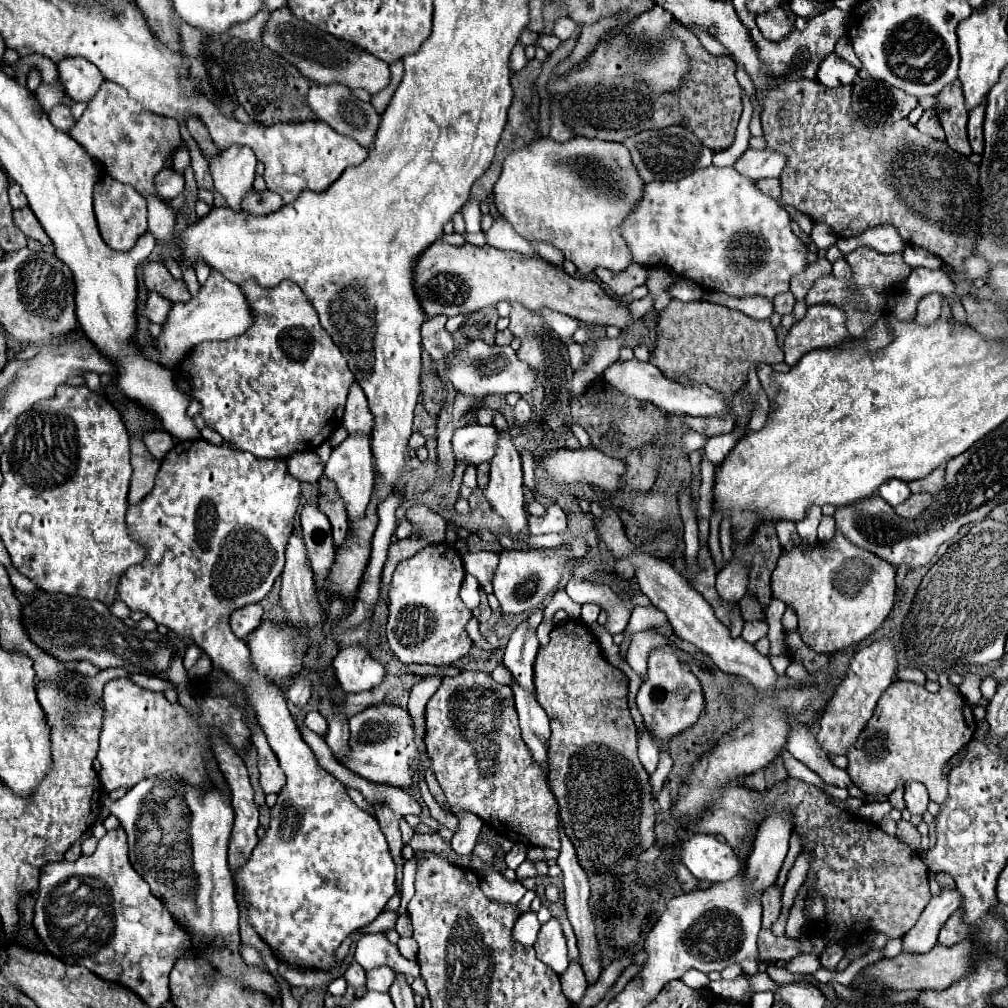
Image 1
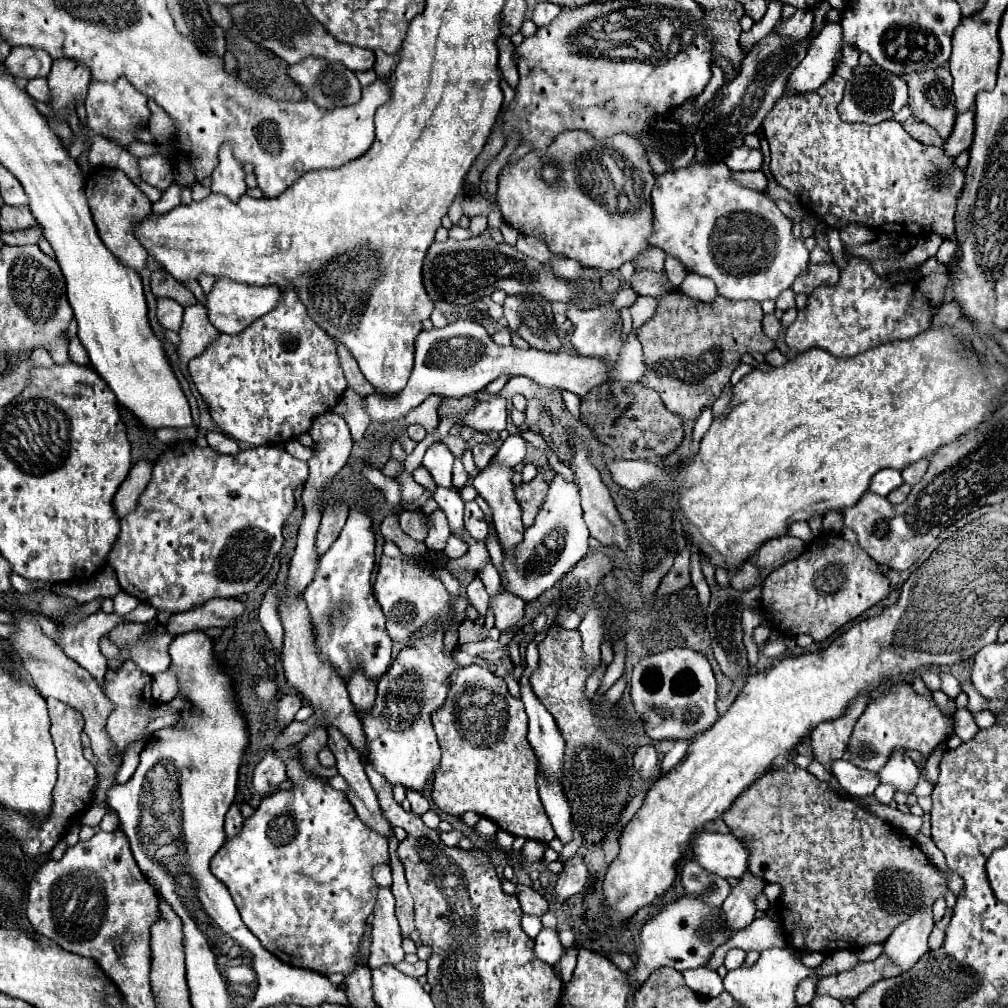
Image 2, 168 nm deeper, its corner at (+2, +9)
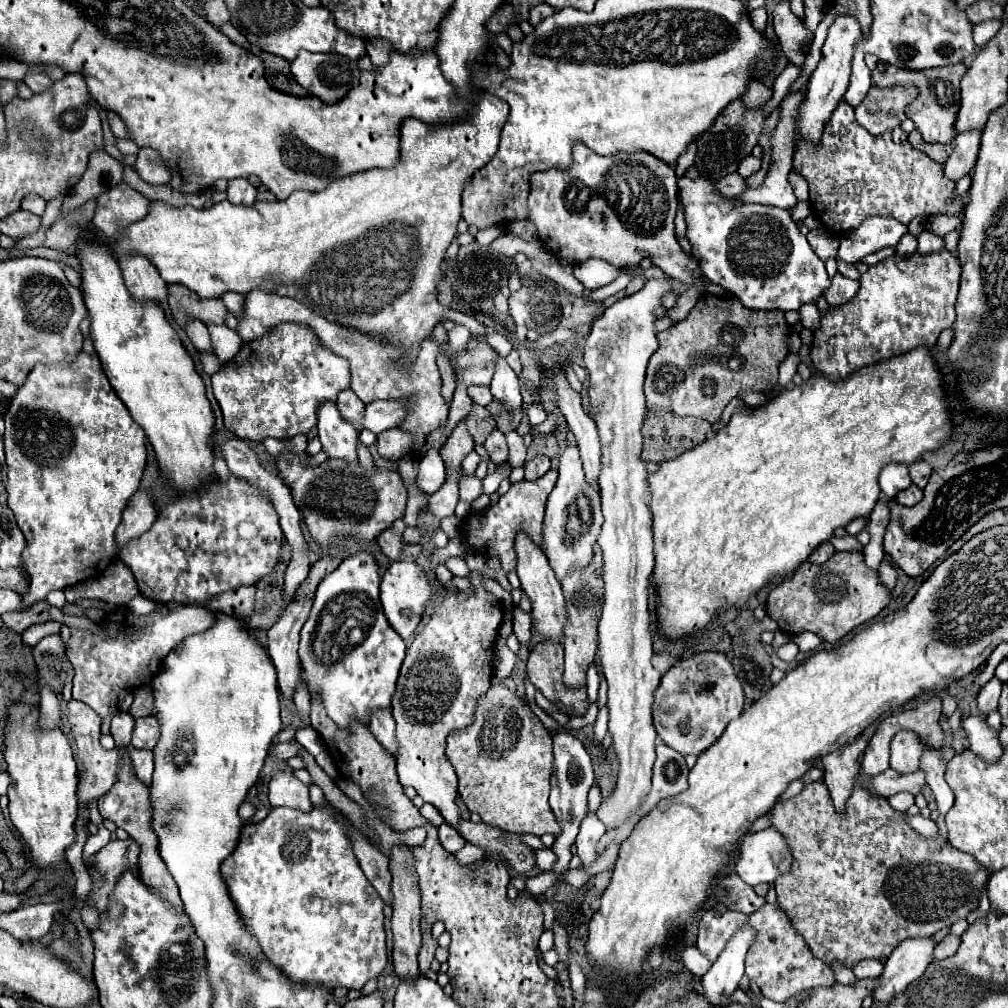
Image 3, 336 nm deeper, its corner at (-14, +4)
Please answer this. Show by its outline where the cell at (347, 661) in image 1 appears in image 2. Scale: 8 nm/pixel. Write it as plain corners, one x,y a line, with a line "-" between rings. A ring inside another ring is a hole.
356,672
356,676
352,676
352,680
348,680
348,694
350,694
352,704
356,706
356,712
362,716
372,710
372,704
376,698
376,684
372,684
372,680
368,680
366,676
360,676
360,672

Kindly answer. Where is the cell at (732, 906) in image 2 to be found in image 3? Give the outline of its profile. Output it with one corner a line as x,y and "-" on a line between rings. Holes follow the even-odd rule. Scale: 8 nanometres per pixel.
742,925
738,933
728,941
720,957
712,963
708,973
702,977
706,999
712,1005
724,1007
730,1003
726,995
738,987
744,975
744,955
748,953
752,941
756,941
756,931
750,925

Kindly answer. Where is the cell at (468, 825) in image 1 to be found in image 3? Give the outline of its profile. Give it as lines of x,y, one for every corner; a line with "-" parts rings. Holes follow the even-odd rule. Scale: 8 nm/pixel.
442,823
438,827
438,837
440,837
442,847
446,851
450,851
450,853
456,853
456,851
460,851
466,845
466,839
452,825
448,825
448,823

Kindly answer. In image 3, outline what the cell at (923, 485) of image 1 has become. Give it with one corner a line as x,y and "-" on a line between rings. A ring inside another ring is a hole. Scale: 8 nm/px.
916,461
916,463
912,463
908,469
910,469
912,483
914,483
914,485
918,485
920,489
924,489
924,487
926,487
928,477
930,477
930,475
932,475
932,471
934,471
926,461

